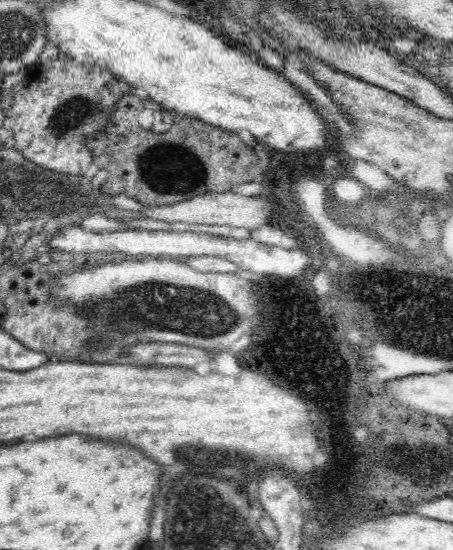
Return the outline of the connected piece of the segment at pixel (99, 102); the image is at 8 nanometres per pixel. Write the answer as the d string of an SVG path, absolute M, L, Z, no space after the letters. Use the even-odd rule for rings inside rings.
M60 52L56 60L47 64L34 63L30 66L26 81L17 83L13 91L14 103L6 112L3 126L14 133L14 147L30 162L60 174L84 174L92 164L92 151L86 141L94 134L100 134L110 124L117 100L120 100L131 85L115 77L110 71L91 64L78 63Z

